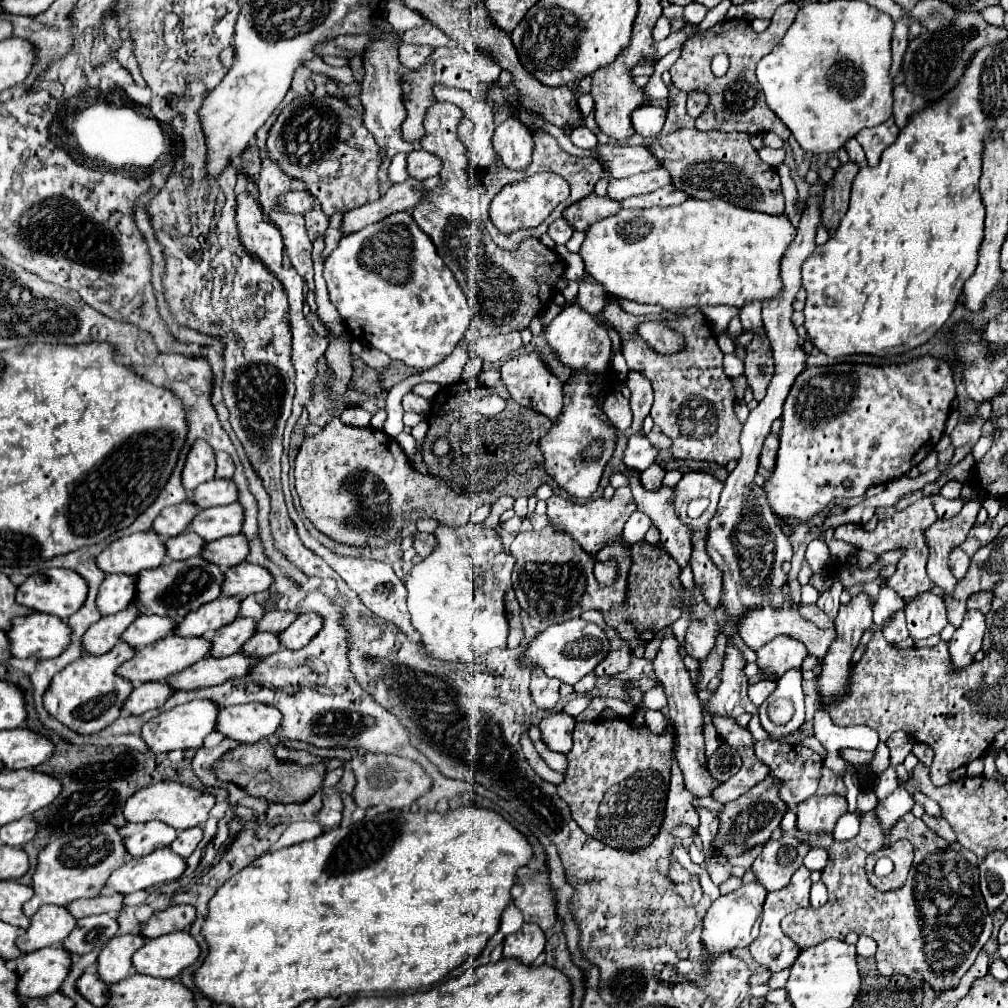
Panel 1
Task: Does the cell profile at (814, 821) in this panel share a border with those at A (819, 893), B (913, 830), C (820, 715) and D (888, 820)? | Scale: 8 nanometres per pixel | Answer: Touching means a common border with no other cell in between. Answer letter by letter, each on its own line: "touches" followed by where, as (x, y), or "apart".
A: apart
B: touches (813, 832)
C: touches (847, 802)
D: apart

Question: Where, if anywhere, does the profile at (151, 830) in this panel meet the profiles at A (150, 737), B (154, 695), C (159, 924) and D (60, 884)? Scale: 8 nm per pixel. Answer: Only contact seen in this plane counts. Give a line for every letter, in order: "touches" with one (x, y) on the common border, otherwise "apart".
A: apart
B: apart
C: apart
D: touches (125, 848)

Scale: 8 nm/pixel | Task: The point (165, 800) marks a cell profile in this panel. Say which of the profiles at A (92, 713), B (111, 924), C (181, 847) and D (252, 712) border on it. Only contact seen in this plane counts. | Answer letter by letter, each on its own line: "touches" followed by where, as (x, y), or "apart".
A: apart
B: apart
C: touches (189, 828)
D: apart

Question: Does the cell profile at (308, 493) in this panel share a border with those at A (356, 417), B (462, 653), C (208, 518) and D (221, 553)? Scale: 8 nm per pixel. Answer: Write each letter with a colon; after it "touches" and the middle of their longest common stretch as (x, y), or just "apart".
A: touches (350, 425)
B: touches (454, 526)
C: apart
D: apart

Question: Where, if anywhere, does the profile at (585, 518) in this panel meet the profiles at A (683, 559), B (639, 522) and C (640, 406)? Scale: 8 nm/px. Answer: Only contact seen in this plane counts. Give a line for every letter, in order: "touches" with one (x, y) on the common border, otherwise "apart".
A: touches (633, 496)
B: touches (627, 519)
C: apart

